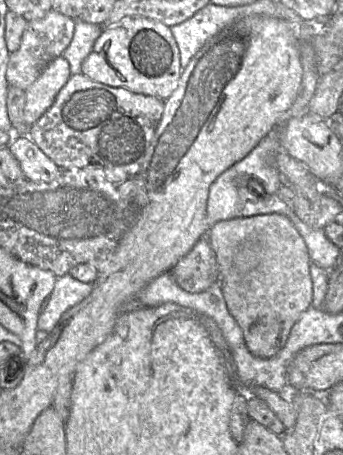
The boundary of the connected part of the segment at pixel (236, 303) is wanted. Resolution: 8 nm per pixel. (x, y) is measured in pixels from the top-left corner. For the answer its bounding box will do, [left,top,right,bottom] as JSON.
[206,213,311,358]

